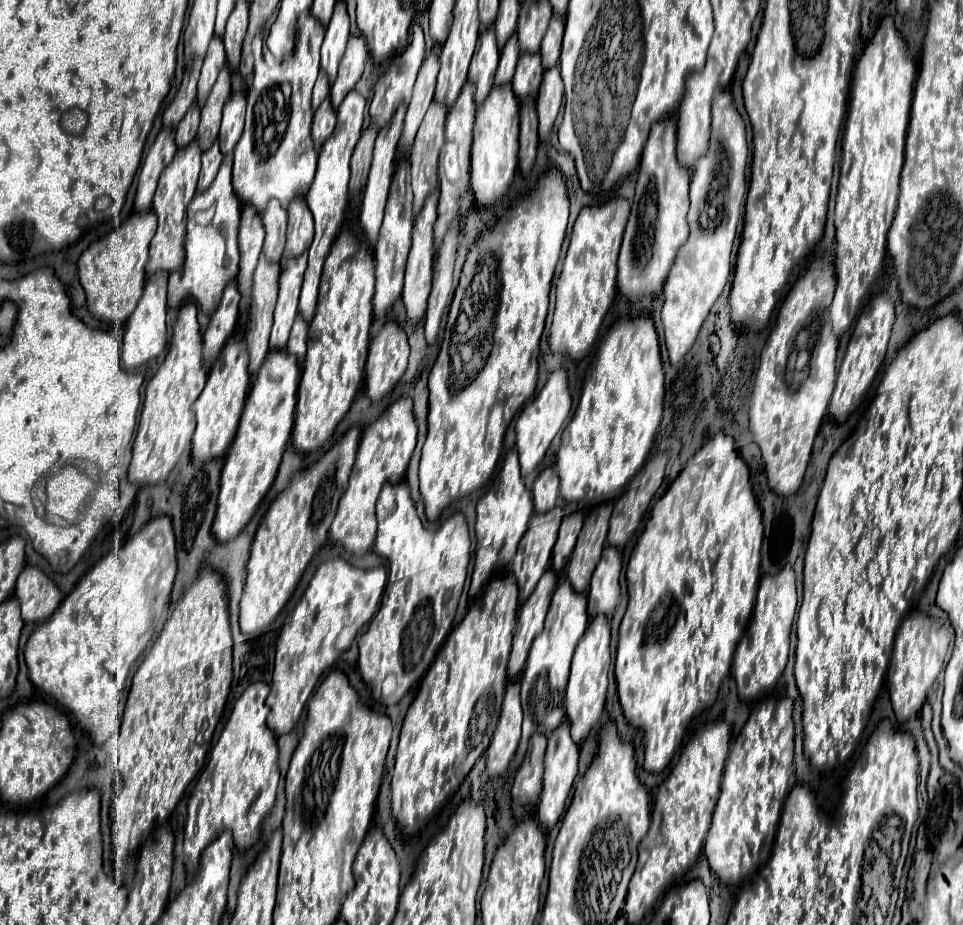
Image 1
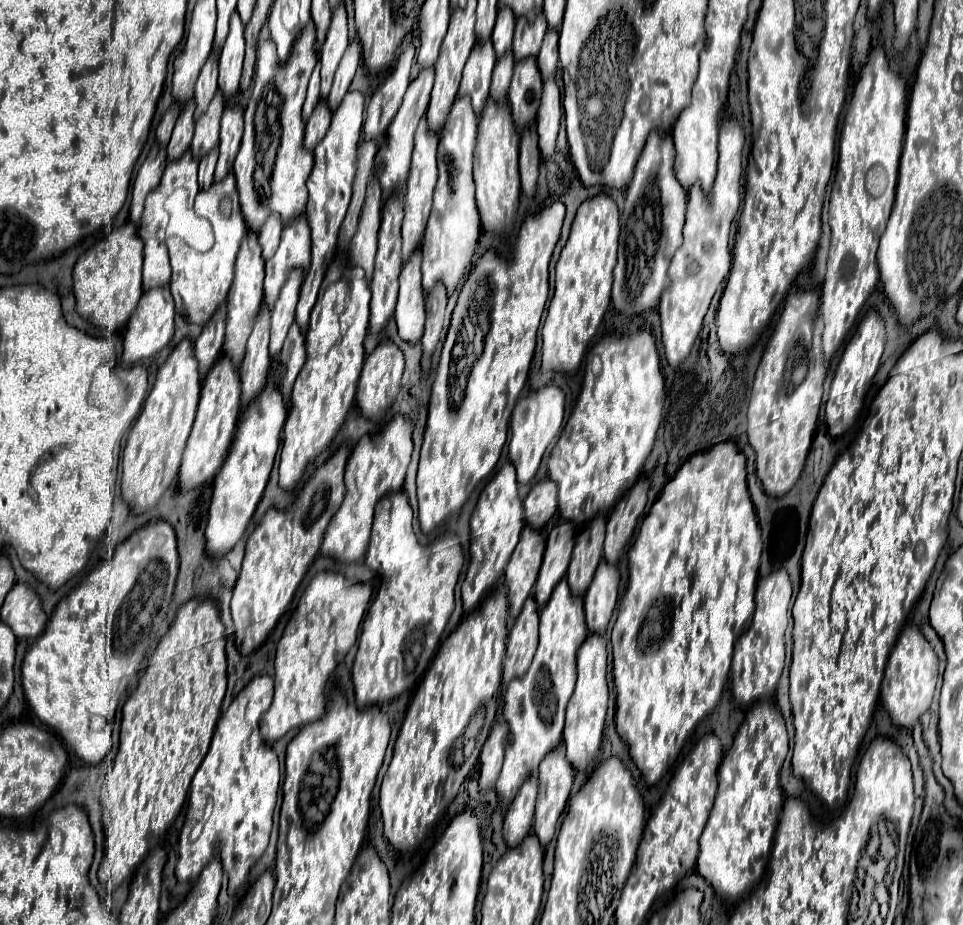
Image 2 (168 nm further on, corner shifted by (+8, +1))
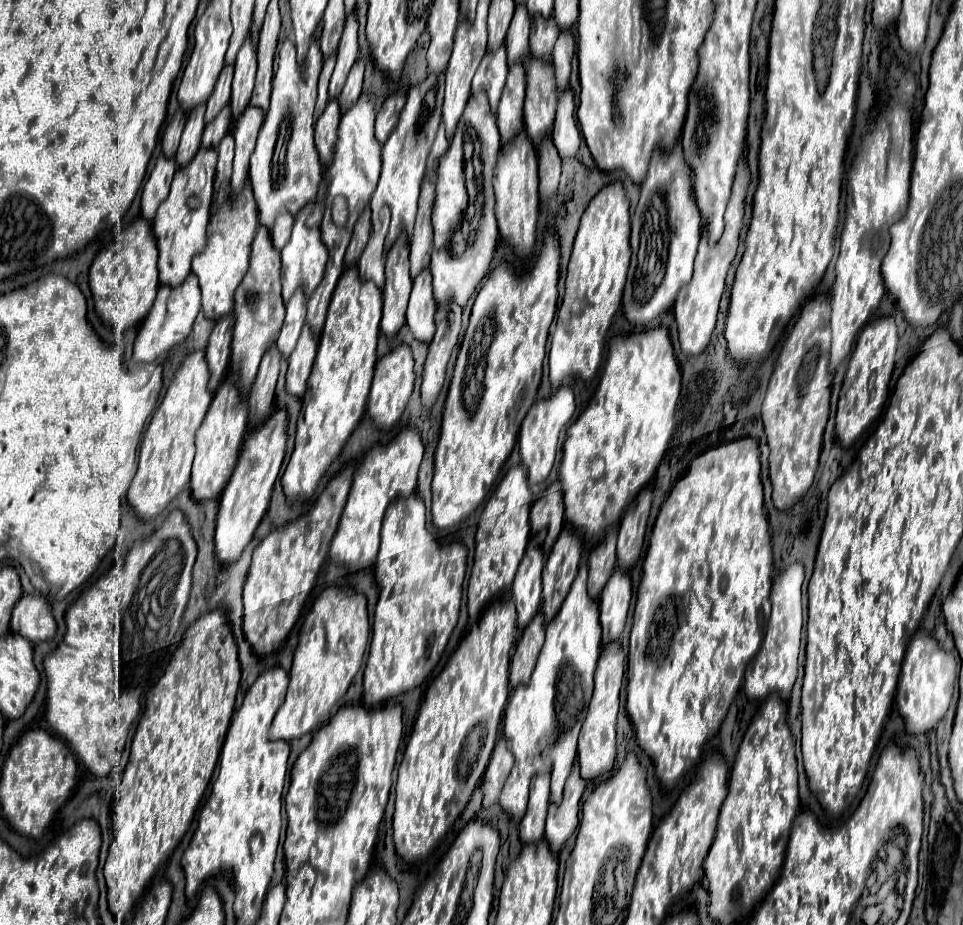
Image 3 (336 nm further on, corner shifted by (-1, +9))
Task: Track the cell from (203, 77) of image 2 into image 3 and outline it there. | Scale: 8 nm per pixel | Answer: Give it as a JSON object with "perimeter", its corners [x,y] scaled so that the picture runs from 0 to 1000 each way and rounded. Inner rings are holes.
{"perimeter":[[[232,72],[229,81],[227,81],[227,88],[215,109],[215,122],[213,122],[213,133],[219,133],[227,120],[232,116],[238,114],[238,105],[240,105],[240,85],[242,85],[242,72]]]}

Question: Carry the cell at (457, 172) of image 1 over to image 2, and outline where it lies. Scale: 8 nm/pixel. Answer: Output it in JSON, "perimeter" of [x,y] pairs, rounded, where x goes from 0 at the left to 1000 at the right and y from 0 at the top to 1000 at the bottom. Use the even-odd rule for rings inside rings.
{"perimeter":[[[474,105],[463,135],[457,144],[455,168],[465,172],[465,183],[455,183],[455,200],[451,206],[451,222],[444,237],[444,245],[438,258],[438,310],[447,315],[453,304],[459,304],[465,315],[471,315],[484,291],[488,289],[494,261],[498,256],[498,232],[492,217],[490,196],[490,168],[494,157],[494,124],[488,114],[488,105]]]}

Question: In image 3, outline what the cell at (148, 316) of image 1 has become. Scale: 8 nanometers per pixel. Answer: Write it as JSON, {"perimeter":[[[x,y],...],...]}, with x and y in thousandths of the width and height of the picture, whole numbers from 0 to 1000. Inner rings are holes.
{"perimeter":[[[200,295],[186,310],[169,310],[167,308],[159,334],[155,336],[153,345],[144,354],[144,360],[140,366],[140,377],[138,377],[138,390],[140,392],[157,392],[165,384],[173,382],[178,375],[192,369],[194,362],[198,360],[198,354],[200,354],[200,347],[202,347],[207,334],[209,334],[209,312],[207,312],[205,299]]]}

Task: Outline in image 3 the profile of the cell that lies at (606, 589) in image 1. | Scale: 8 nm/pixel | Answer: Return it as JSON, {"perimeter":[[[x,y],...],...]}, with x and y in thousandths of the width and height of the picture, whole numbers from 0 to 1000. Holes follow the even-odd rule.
{"perimeter":[[[639,615],[632,630],[626,637],[622,661],[624,661],[624,678],[626,678],[626,697],[643,693],[651,663],[655,652],[655,628],[649,619]]]}

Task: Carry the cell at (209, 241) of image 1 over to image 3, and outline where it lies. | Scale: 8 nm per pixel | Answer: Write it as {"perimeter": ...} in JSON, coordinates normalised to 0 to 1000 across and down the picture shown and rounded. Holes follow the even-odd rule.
{"perimeter":[[[261,202],[252,204],[248,215],[236,215],[232,224],[219,230],[219,239],[215,245],[215,267],[211,274],[200,280],[200,295],[207,299],[207,310],[211,317],[211,336],[217,345],[225,347],[242,334],[242,315],[250,306],[252,297],[259,289],[259,271],[261,258],[267,245],[267,219],[263,215]]]}

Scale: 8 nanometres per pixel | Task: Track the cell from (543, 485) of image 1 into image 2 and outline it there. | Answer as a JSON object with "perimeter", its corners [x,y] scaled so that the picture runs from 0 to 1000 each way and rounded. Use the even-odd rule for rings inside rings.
{"perimeter":[[[563,518],[559,520],[548,537],[544,539],[544,555],[546,555],[546,565],[555,572],[563,572],[573,557],[577,555],[577,522],[573,518]]]}

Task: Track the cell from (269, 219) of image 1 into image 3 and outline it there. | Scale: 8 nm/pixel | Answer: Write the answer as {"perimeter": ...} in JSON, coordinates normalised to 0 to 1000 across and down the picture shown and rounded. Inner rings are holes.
{"perimeter":[[[292,228],[290,230],[290,237],[286,239],[286,245],[281,248],[281,258],[283,258],[283,265],[286,265],[286,269],[294,269],[296,267],[296,263],[300,261],[300,256],[302,256],[302,248],[304,248],[304,232],[302,230],[298,230],[298,228]]]}

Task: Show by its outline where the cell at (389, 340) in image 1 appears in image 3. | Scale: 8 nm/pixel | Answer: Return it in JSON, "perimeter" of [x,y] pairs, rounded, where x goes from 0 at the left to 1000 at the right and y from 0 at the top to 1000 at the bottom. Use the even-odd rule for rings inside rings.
{"perimeter":[[[414,373],[412,377],[408,377],[398,388],[391,390],[389,408],[387,408],[387,416],[385,416],[385,425],[383,425],[383,436],[381,436],[381,449],[387,453],[387,457],[394,464],[406,464],[416,453],[416,449],[423,440],[423,434],[429,425],[429,412],[431,412],[429,384],[423,373]]]}

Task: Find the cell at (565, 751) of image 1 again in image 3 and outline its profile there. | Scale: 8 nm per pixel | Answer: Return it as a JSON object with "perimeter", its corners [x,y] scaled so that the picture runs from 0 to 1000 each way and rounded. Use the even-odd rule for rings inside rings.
{"perimeter":[[[597,827],[585,857],[583,870],[570,870],[566,907],[574,922],[580,922],[587,909],[595,903],[601,892],[601,866],[607,855],[607,844],[601,838],[601,829]]]}

